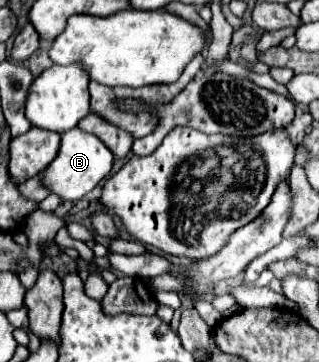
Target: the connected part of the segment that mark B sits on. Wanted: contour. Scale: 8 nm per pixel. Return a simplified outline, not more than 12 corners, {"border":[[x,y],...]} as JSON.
{"border":[[75,127],[41,183],[61,201],[85,197],[111,171],[111,151]]}

